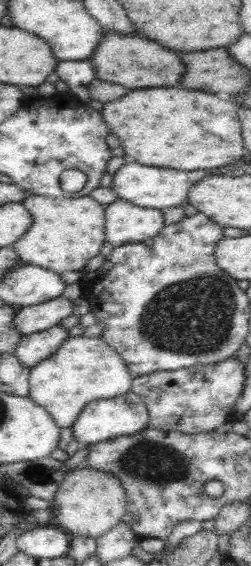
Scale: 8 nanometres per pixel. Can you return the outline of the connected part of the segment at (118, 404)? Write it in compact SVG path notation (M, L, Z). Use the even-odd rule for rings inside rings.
M130 391L118 398L90 401L89 403L84 406L80 416L76 418L76 422L71 427L74 438L81 442L82 446L93 445L120 435L136 434L140 430L146 430L149 426L150 414L146 403L134 392Z

